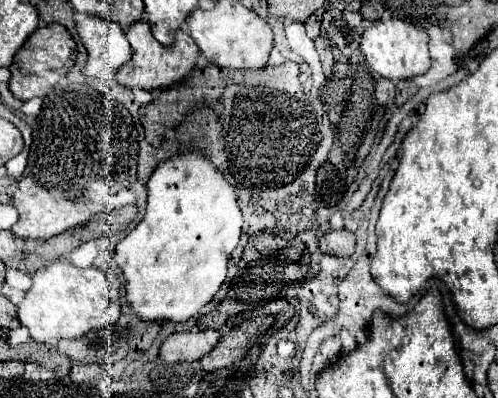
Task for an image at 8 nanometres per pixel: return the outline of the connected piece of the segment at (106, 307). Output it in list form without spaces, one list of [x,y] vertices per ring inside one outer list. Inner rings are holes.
[[[58,258],[32,276],[32,288],[26,292],[18,320],[30,330],[36,342],[58,344],[60,338],[80,338],[88,330],[104,328],[120,318],[120,286],[116,276],[108,276],[96,266],[78,268],[66,258]]]

